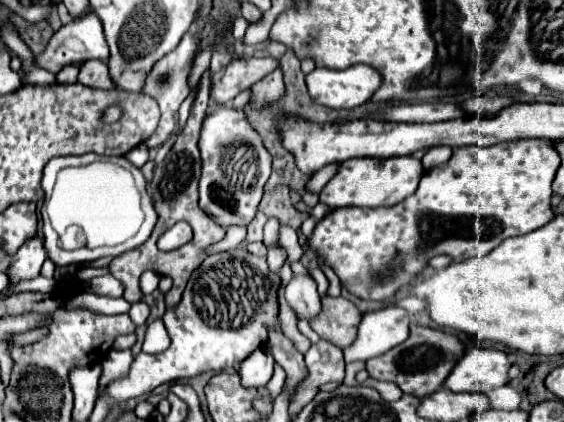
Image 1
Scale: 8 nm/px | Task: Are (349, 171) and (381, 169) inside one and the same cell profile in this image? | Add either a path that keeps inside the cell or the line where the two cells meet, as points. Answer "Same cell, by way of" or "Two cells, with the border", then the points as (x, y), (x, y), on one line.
Same cell, by way of (353, 177), (381, 180)

